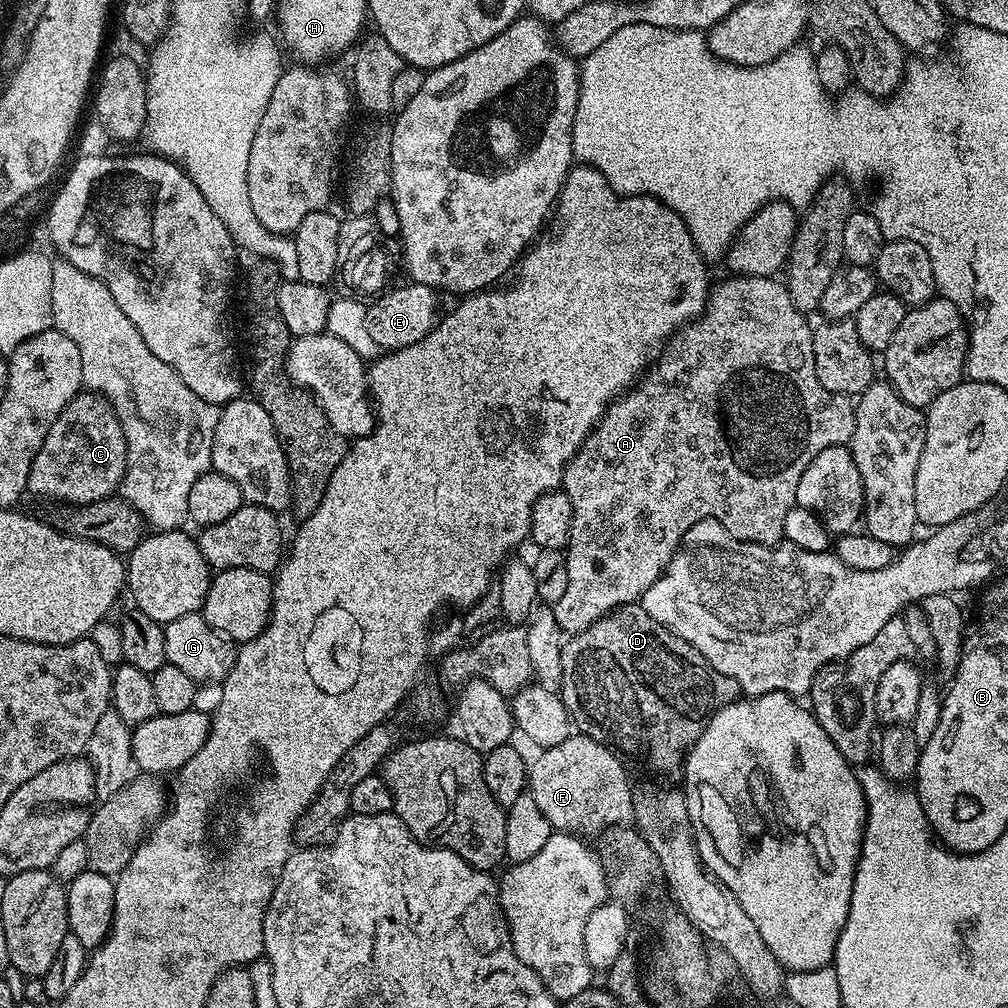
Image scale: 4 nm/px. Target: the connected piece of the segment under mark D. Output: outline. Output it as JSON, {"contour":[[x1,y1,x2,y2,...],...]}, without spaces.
{"contour":[[639,603,615,608,614,611,606,614,598,622,591,624,586,630,569,635,563,641,561,664,561,684,558,693,571,717,571,723,581,733,589,736,595,742,604,744,621,757,633,756,634,759,641,760,652,772,679,773,689,750,694,746,694,742,698,742,702,730,708,724,708,719,718,710,722,710,727,704,732,704,741,699,742,696,738,682,734,682,734,678,726,678,726,674,714,670,714,666,710,666,710,662,706,662,706,658,702,658,702,654,698,654,698,650,694,650,694,646,687,644,686,641,680,636,676,636,666,626,654,622,654,618,650,618,650,614,646,614,646,610,641,608]]}

